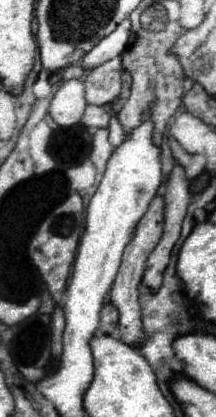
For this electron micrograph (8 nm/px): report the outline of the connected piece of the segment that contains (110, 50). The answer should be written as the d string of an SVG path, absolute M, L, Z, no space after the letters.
M127 18L109 36L105 36L91 52L87 52L83 56L83 60L81 60L83 66L85 68L95 68L95 66L119 56L125 50L127 42L129 42L129 36L131 36L131 20Z

